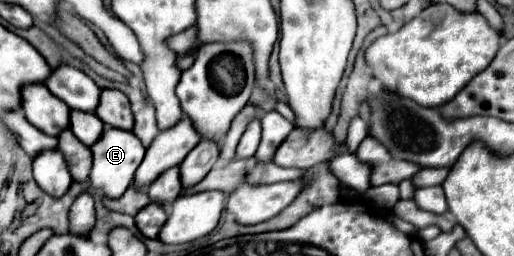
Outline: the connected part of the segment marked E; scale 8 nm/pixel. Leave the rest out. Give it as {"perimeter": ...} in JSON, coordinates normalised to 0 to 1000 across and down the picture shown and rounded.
{"perimeter":[[[206,496],[195,551],[187,566],[179,566],[175,582],[183,598],[183,652],[175,668],[175,730],[195,738],[202,754],[202,770],[210,770],[210,777],[237,770],[237,754],[253,730],[268,645],[280,621],[280,590],[284,590],[280,566],[272,559],[272,543],[261,535],[257,512]]]}

